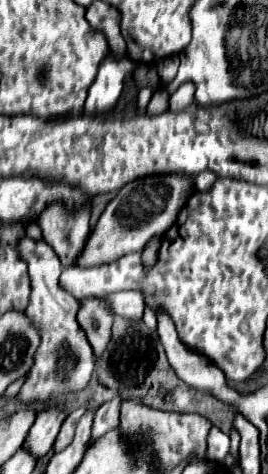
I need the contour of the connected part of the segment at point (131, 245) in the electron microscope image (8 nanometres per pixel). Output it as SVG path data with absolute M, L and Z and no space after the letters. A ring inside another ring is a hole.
M183 173L147 175L147 177L127 183L117 193L117 197L107 203L97 225L89 233L83 251L75 259L75 267L95 267L95 265L111 263L113 259L119 259L121 255L143 251L145 243L153 235L165 233L173 225L189 187L191 187L191 177Z

